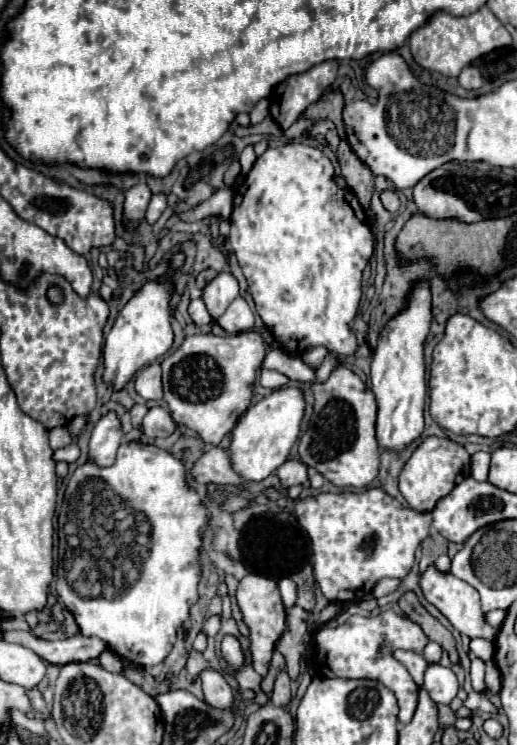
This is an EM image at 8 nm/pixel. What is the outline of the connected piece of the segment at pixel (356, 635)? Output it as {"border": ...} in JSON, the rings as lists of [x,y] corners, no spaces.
{"border":[[[391,610],[381,612],[377,616],[351,616],[345,624],[339,624],[335,628],[321,628],[315,634],[315,644],[319,650],[319,658],[323,662],[321,674],[331,678],[369,678],[383,682],[389,690],[395,692],[399,700],[399,722],[407,724],[417,708],[417,694],[419,688],[413,682],[409,670],[393,656],[395,650],[409,650],[423,654],[425,646],[429,644],[429,638],[421,630],[419,624],[415,624],[411,618],[403,614],[395,614]]]}

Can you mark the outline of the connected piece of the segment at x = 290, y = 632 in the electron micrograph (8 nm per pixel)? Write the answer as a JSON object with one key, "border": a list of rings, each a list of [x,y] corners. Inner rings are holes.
{"border":[[[329,604],[319,614],[305,612],[299,606],[293,606],[287,612],[287,630],[281,636],[281,640],[277,642],[277,648],[287,660],[285,668],[287,668],[291,680],[297,680],[297,676],[299,676],[299,662],[313,638],[313,632],[317,632],[327,620],[335,618],[339,612],[341,612],[341,606],[337,606],[337,604]]]}

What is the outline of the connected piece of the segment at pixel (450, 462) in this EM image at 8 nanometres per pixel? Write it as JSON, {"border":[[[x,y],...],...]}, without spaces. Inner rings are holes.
{"border":[[[427,436],[415,448],[411,458],[405,462],[405,466],[399,474],[399,490],[413,510],[431,512],[435,508],[435,504],[441,498],[445,498],[469,474],[471,474],[471,456],[465,450],[465,446],[461,446],[449,438]]]}

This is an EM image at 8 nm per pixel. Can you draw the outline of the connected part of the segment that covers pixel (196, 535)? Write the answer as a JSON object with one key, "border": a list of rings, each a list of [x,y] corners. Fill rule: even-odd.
{"border":[[[127,442],[127,444],[119,446],[117,460],[115,460],[113,466],[101,468],[93,460],[87,460],[83,466],[79,466],[73,472],[73,476],[69,478],[65,498],[63,498],[63,508],[59,512],[59,526],[57,526],[57,534],[59,534],[57,594],[59,594],[61,602],[65,604],[65,608],[75,616],[75,622],[79,624],[81,634],[101,638],[123,660],[143,664],[143,666],[155,666],[155,664],[163,662],[165,656],[169,654],[175,638],[177,638],[177,630],[183,626],[183,622],[189,616],[191,604],[195,604],[197,598],[199,598],[197,596],[197,586],[199,586],[199,580],[201,580],[199,550],[203,546],[203,536],[205,536],[205,528],[207,528],[209,520],[211,520],[211,516],[209,516],[207,506],[201,502],[199,494],[193,488],[187,486],[185,462],[179,460],[177,456],[173,456],[171,452],[163,450],[163,448],[157,448],[153,444],[143,444],[143,442]]]}

